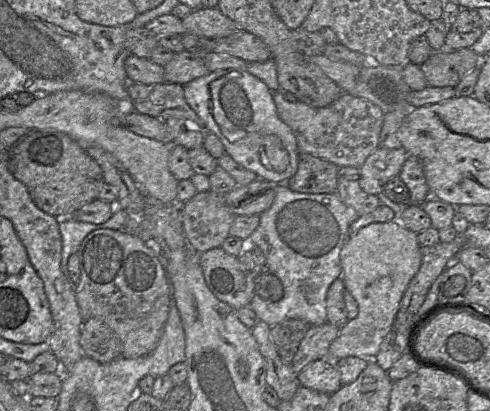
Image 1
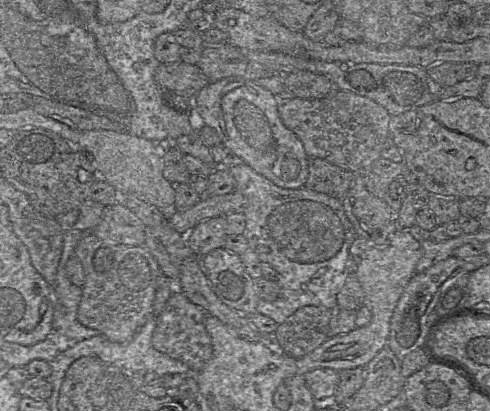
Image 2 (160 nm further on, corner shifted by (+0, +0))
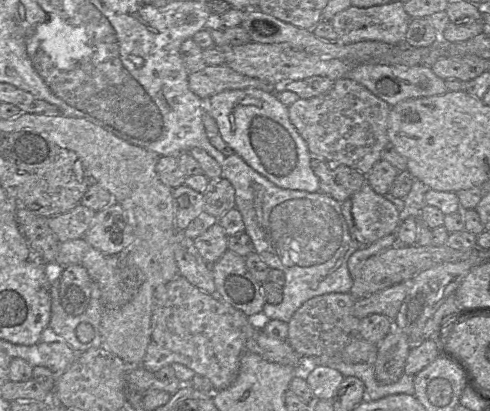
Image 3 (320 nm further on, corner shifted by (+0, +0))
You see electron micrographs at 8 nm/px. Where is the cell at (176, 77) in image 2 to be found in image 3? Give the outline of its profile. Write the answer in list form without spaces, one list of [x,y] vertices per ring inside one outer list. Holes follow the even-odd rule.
[[[225,64],[207,65],[204,69],[189,74],[188,86],[202,100],[208,100],[225,90],[257,88],[267,93],[276,91],[275,85],[237,73]]]

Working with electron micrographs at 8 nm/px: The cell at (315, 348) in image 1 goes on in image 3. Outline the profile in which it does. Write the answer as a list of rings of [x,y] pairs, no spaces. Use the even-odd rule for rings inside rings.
[[[406,280],[357,299],[353,305],[353,315],[361,320],[371,314],[382,314],[394,320],[410,287],[411,280]]]

